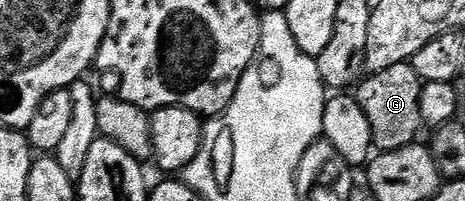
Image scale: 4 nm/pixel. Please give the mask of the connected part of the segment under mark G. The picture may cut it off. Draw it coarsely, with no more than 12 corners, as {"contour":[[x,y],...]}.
{"contour":[[413,64],[369,74],[356,96],[375,150],[419,140],[423,84]]}

